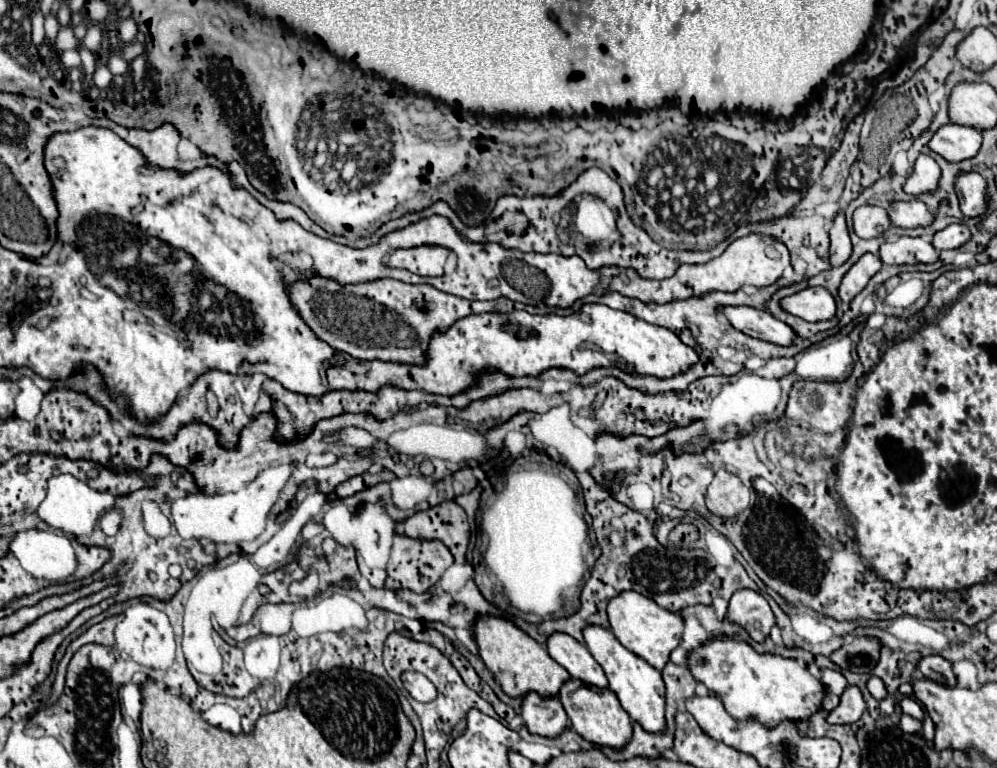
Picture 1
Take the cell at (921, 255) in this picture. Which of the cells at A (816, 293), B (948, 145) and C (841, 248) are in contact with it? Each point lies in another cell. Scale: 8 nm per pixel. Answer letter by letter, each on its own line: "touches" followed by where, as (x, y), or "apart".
A: apart
B: apart
C: apart

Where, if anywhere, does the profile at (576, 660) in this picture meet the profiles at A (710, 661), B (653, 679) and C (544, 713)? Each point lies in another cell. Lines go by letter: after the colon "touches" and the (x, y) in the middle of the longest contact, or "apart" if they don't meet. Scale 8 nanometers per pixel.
A: apart
B: touches (597, 663)
C: apart

